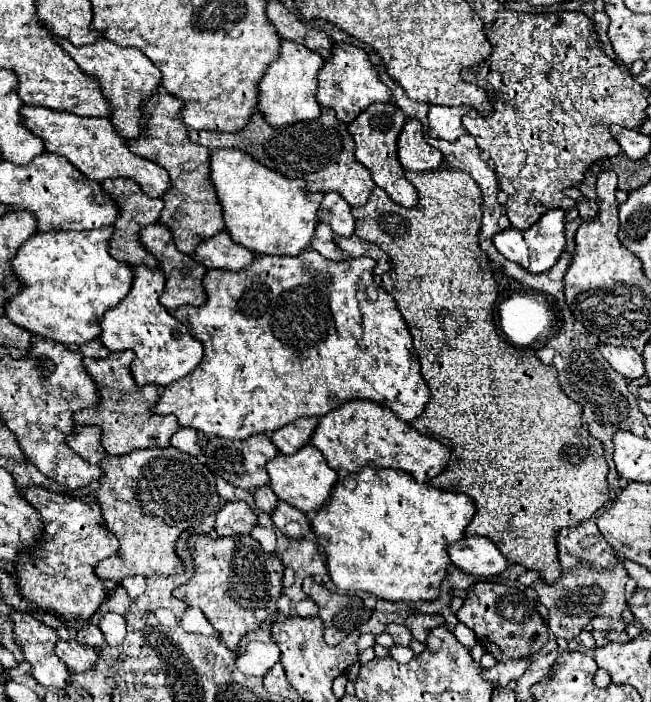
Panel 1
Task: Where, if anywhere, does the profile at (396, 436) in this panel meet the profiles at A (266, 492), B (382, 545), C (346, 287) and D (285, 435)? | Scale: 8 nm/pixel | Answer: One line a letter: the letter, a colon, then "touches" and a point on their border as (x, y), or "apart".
A: apart
B: touches (390, 468)
C: touches (369, 401)
D: touches (314, 431)

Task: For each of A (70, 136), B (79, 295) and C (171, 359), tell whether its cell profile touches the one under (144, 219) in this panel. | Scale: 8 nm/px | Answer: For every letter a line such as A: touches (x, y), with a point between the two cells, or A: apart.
A: touches (136, 184)
B: touches (112, 255)
C: touches (146, 265)

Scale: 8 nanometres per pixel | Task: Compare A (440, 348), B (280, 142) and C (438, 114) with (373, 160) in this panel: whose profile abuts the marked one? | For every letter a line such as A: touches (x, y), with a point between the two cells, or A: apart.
A: touches (398, 203)
B: touches (360, 161)
C: apart

